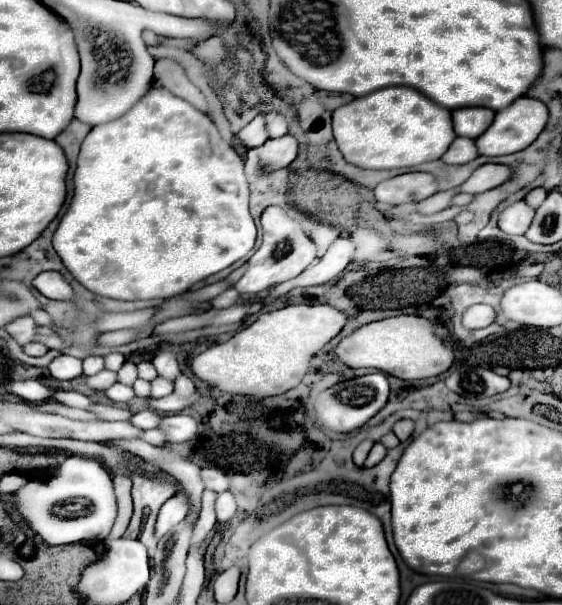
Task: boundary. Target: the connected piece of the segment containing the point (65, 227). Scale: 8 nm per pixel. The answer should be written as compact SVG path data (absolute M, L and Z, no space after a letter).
M153 87L147 95L143 95L143 99L139 99L139 103L135 103L135 107L131 107L131 111L127 111L119 119L113 119L111 123L103 123L89 131L89 135L81 143L81 153L77 159L77 171L73 181L75 181L75 195L53 235L53 247L61 257L63 265L69 269L69 273L95 295L123 299L123 301L169 299L173 295L181 295L189 291L195 283L203 281L205 277L233 265L235 261L245 257L255 245L257 229L249 213L249 183L243 173L243 159L235 153L235 149L229 143L225 147L225 141L219 137L219 131L215 129L213 121L205 113L191 107L191 103L187 103L185 99L171 95L165 87Z

